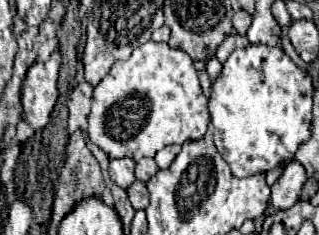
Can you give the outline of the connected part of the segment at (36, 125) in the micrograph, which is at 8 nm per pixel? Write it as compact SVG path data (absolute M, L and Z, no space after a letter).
M55 50L45 64L33 64L27 70L27 78L23 84L21 104L23 118L33 130L41 130L51 116L57 92L57 70L61 66L61 56Z

